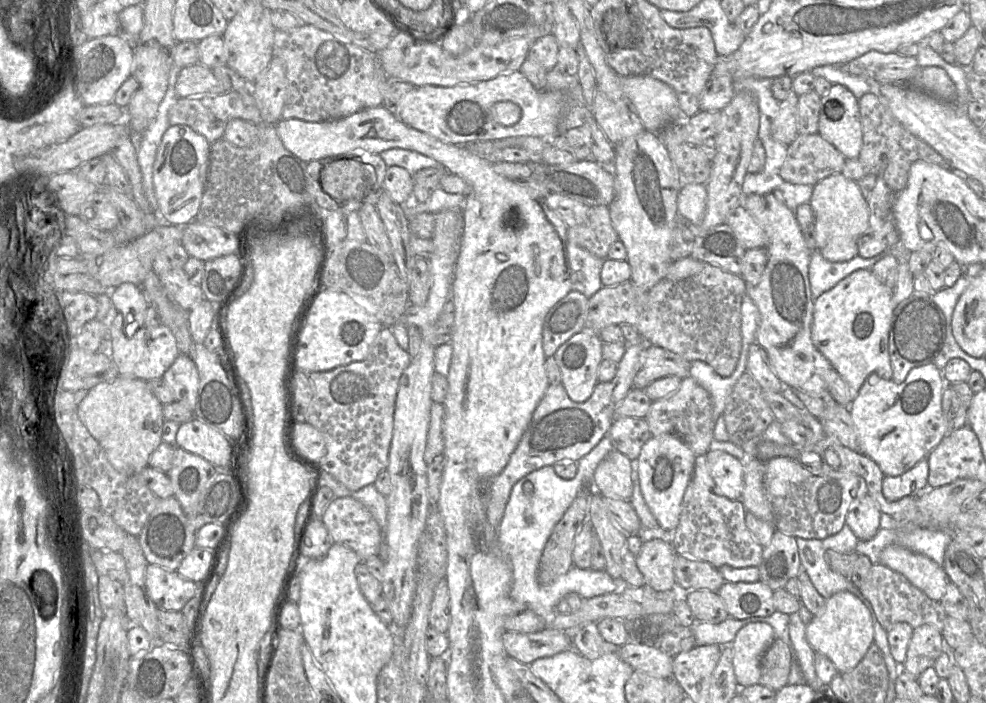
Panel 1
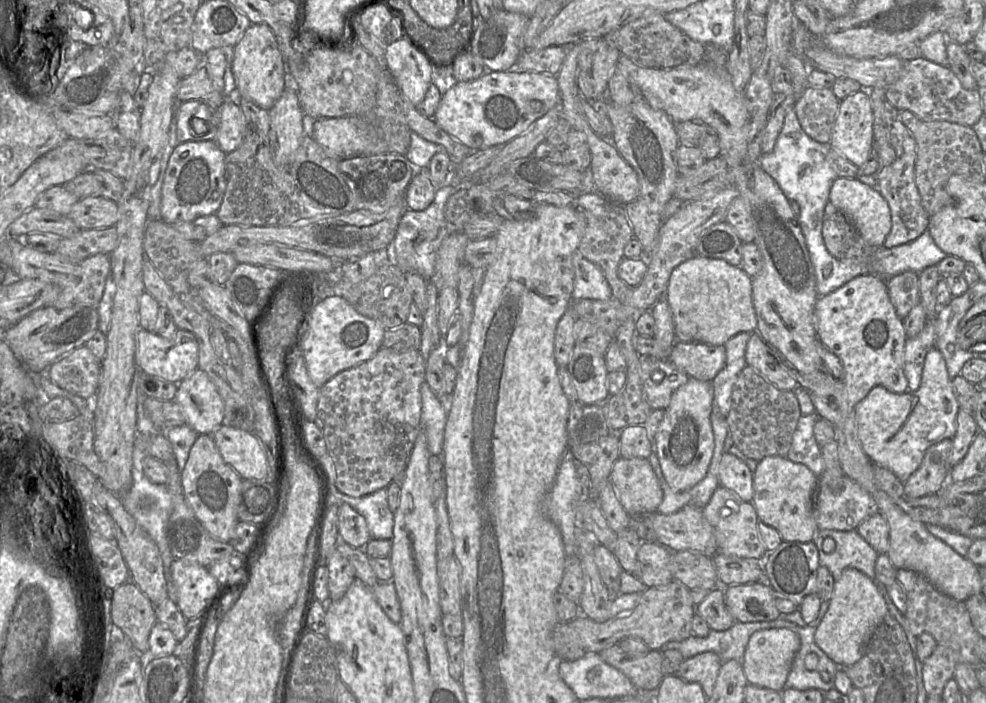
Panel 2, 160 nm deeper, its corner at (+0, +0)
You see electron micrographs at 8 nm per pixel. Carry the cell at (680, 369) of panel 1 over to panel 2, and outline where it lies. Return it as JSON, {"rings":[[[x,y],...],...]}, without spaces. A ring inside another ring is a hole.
{"rings":[[[676,341],[667,360],[691,378],[712,381],[726,364],[726,350],[724,345]]]}

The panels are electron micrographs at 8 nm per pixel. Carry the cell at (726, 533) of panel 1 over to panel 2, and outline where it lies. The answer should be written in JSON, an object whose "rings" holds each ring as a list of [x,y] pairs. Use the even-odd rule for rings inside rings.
{"rings":[[[720,485],[703,507],[703,515],[712,526],[717,554],[758,560],[763,560],[766,557],[768,552],[758,529],[760,520],[751,502],[743,501],[737,494]]]}

